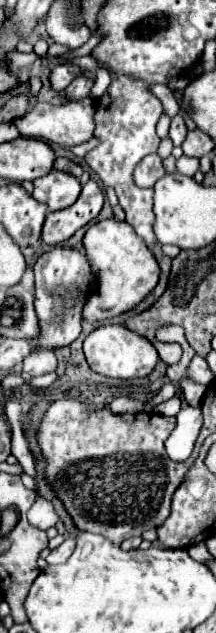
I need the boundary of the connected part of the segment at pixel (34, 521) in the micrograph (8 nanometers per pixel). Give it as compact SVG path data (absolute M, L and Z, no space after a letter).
M38 498L34 506L28 510L28 522L40 530L46 530L58 522L58 516L52 508L52 504L44 498Z

